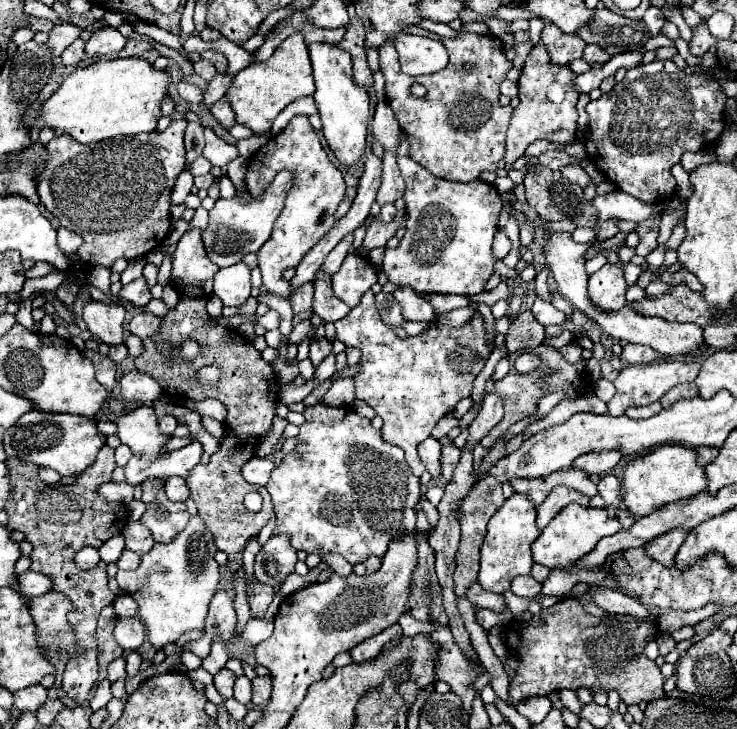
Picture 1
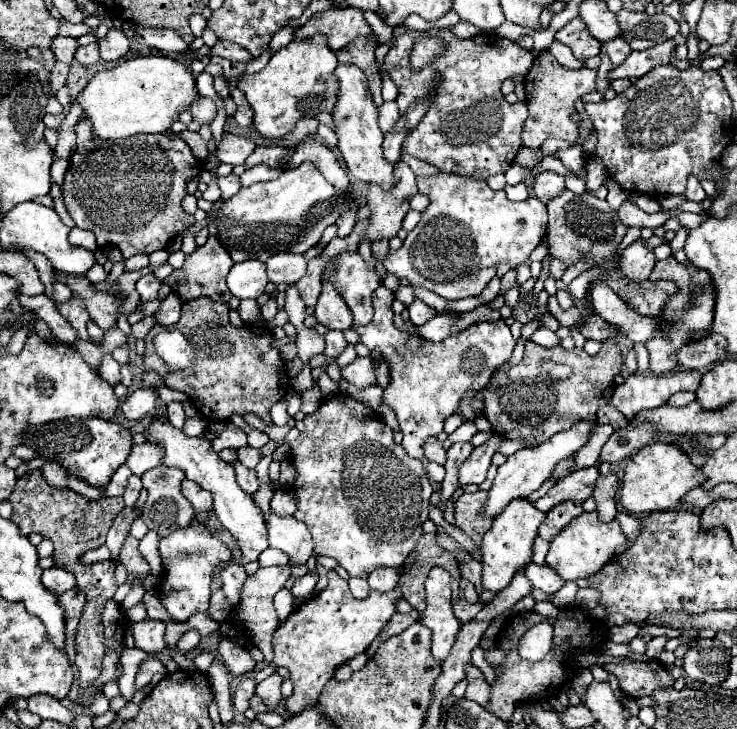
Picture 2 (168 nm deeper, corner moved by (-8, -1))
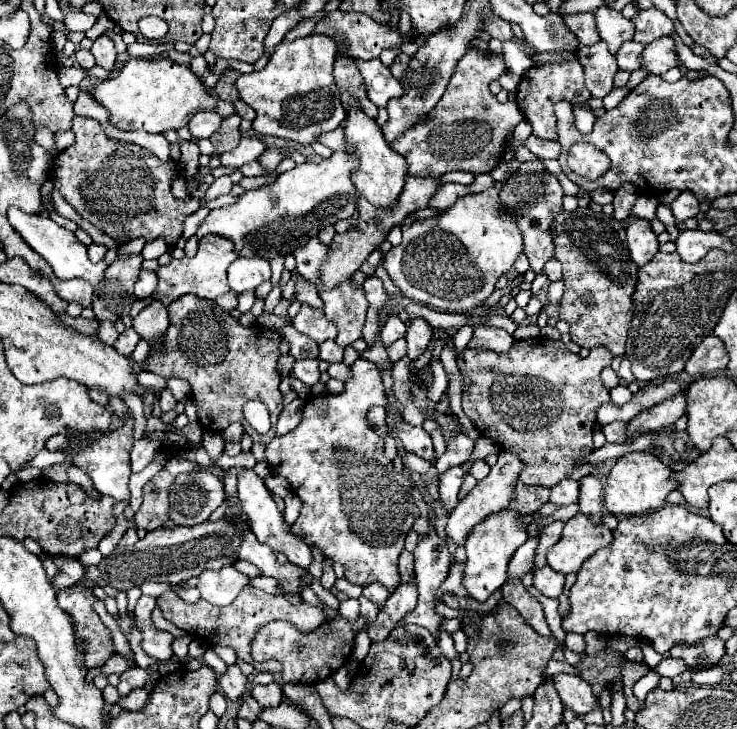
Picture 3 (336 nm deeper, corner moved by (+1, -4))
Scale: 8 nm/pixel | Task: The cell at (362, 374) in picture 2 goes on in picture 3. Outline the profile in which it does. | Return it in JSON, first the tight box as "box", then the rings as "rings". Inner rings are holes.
{"box":[265,359,419,593],"rings":[[[357,359],[351,365],[351,377],[345,381],[345,391],[339,395],[309,397],[301,423],[287,435],[275,437],[265,449],[265,459],[271,463],[273,473],[285,477],[291,483],[291,489],[303,503],[297,521],[291,525],[293,535],[301,537],[307,545],[321,549],[327,559],[341,563],[349,583],[363,587],[377,581],[393,593],[399,585],[397,559],[419,511],[411,495],[413,483],[409,475],[405,471],[395,471],[393,463],[383,455],[383,439],[367,421],[369,407],[381,405],[383,397],[385,393],[377,365],[367,359]]]}

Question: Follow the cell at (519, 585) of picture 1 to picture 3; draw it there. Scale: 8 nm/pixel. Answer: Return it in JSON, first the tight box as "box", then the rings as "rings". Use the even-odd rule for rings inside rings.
{"box":[533,567,565,597],"rings":[[[551,567],[533,569],[533,587],[545,597],[559,597],[563,593],[563,583],[565,575],[555,573]]]}

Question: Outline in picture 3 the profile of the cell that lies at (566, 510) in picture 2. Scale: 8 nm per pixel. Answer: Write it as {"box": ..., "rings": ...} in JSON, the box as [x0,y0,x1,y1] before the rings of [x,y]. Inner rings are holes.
{"box":[535,521,563,567],"rings":[[[551,521],[549,525],[545,525],[539,533],[539,545],[535,551],[535,567],[545,567],[545,553],[551,545],[555,545],[561,537],[561,529],[563,529],[563,521]]]}

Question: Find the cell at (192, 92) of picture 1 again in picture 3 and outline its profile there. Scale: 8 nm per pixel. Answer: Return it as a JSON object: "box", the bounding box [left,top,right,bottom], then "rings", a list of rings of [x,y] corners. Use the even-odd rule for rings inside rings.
{"box":[189,111,221,139],"rings":[[[199,111],[191,117],[189,121],[189,131],[195,139],[201,139],[201,137],[211,137],[221,125],[221,115],[215,113],[215,111]]]}

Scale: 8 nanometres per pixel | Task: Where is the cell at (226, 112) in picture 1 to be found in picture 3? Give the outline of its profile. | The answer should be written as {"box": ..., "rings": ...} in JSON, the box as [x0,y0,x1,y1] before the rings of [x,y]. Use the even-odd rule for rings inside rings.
{"box":[233,99,255,131],"rings":[[[241,99],[235,101],[233,107],[235,107],[235,113],[241,117],[241,127],[239,127],[239,129],[241,129],[241,131],[251,131],[251,123],[253,123],[255,111],[253,111],[247,103],[243,103]]]}

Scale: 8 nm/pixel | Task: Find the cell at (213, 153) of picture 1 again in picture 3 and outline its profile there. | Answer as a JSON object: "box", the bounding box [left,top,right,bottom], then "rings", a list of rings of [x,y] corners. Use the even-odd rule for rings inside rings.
{"box":[219,137,265,167],"rings":[[[243,137],[239,147],[235,147],[233,151],[229,153],[223,153],[219,155],[221,159],[221,165],[223,167],[241,167],[245,163],[251,163],[251,161],[257,161],[257,157],[265,151],[265,143],[259,141],[257,137]]]}

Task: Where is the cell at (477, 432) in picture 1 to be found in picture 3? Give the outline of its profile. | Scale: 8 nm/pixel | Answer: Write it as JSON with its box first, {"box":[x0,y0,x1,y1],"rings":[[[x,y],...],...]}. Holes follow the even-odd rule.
{"box":[439,467,467,509],"rings":[[[455,467],[455,469],[449,469],[447,473],[443,473],[443,477],[439,477],[439,495],[441,495],[439,499],[447,509],[451,509],[459,503],[457,491],[461,489],[465,475],[467,475],[467,471],[463,467]]]}

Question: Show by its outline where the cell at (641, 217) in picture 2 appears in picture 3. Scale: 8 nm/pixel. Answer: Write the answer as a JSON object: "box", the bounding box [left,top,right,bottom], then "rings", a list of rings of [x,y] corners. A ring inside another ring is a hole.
{"box":[611,185,637,221],"rings":[[[623,185],[619,191],[615,191],[615,199],[611,203],[613,205],[613,219],[625,221],[631,215],[635,199],[637,199],[637,189],[633,185]]]}

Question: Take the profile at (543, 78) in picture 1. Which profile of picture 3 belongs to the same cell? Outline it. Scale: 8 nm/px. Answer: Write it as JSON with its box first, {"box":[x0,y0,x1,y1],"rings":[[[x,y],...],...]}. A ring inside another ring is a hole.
{"box":[515,61,591,141],"rings":[[[571,61],[571,63],[545,63],[545,65],[533,65],[531,69],[527,69],[521,77],[521,83],[517,87],[515,93],[515,101],[519,105],[519,109],[523,111],[525,119],[531,123],[533,127],[533,135],[539,139],[549,139],[549,141],[557,141],[559,139],[559,129],[557,129],[557,119],[553,113],[553,105],[557,101],[571,101],[571,103],[581,103],[587,101],[591,95],[587,91],[587,87],[583,85],[583,67],[579,65],[579,61]]]}

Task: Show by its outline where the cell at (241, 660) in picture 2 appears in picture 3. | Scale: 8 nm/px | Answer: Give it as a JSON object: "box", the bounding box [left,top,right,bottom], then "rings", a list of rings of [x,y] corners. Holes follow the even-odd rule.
{"box":[219,665,247,701],"rings":[[[229,665],[227,671],[223,675],[219,675],[219,685],[225,693],[225,697],[229,697],[231,701],[241,699],[245,685],[247,685],[247,677],[241,673],[241,669],[237,665]]]}

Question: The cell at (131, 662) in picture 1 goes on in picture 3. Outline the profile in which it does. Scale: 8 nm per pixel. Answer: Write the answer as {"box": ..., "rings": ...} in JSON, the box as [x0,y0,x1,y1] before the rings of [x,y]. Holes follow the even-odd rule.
{"box":[117,667,151,695],"rings":[[[131,667],[127,669],[123,675],[121,675],[121,681],[117,685],[117,691],[119,695],[127,695],[129,691],[137,689],[137,687],[143,687],[147,681],[151,679],[151,673],[147,669],[141,669],[141,667]]]}

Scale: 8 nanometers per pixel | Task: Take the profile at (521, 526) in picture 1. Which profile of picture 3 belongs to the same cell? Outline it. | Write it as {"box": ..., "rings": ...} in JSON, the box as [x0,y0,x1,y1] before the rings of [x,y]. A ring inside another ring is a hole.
{"box":[463,509,527,601],"rings":[[[501,509],[499,513],[491,513],[491,517],[485,517],[469,533],[467,543],[465,543],[467,561],[465,561],[463,585],[467,587],[473,599],[485,601],[493,591],[497,591],[507,581],[507,565],[513,553],[527,541],[525,527],[527,525],[521,521],[519,513],[515,513],[513,509]]]}

